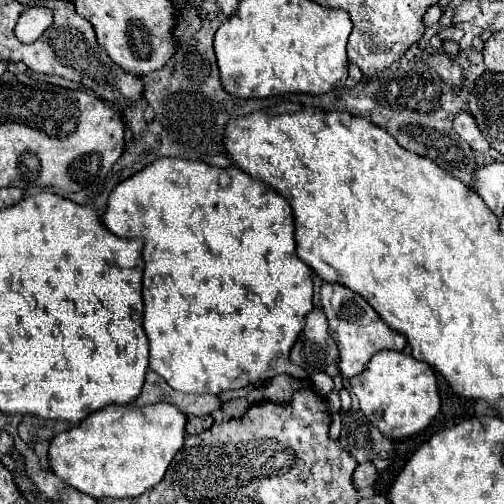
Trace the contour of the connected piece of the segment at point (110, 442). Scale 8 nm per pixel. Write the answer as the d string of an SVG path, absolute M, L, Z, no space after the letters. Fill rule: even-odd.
M169 403L147 407L103 407L77 427L57 433L49 445L49 467L69 487L93 499L139 497L157 485L185 441L187 415Z

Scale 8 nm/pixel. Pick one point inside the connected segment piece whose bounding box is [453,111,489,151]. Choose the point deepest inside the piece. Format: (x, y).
(464, 124)

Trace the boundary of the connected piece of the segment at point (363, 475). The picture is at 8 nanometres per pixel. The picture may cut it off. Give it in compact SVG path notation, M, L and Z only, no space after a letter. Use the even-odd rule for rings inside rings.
M361 463L361 465L357 467L353 479L355 479L357 487L363 489L363 487L369 487L369 485L373 485L373 483L377 481L377 473L379 473L379 471L377 471L377 467L375 467L373 463Z

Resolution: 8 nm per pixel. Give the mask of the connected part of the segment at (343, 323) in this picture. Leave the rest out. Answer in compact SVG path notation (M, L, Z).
M323 283L321 287L321 305L323 311L329 319L329 331L333 335L333 339L337 341L339 347L339 369L341 375L345 379L359 375L361 371L365 371L367 363L371 361L371 357L381 351L381 349L395 349L395 351L403 351L403 347L407 345L407 339L391 329L389 325L385 325L385 321L377 315L377 311L355 291L351 291L345 285L339 283Z

